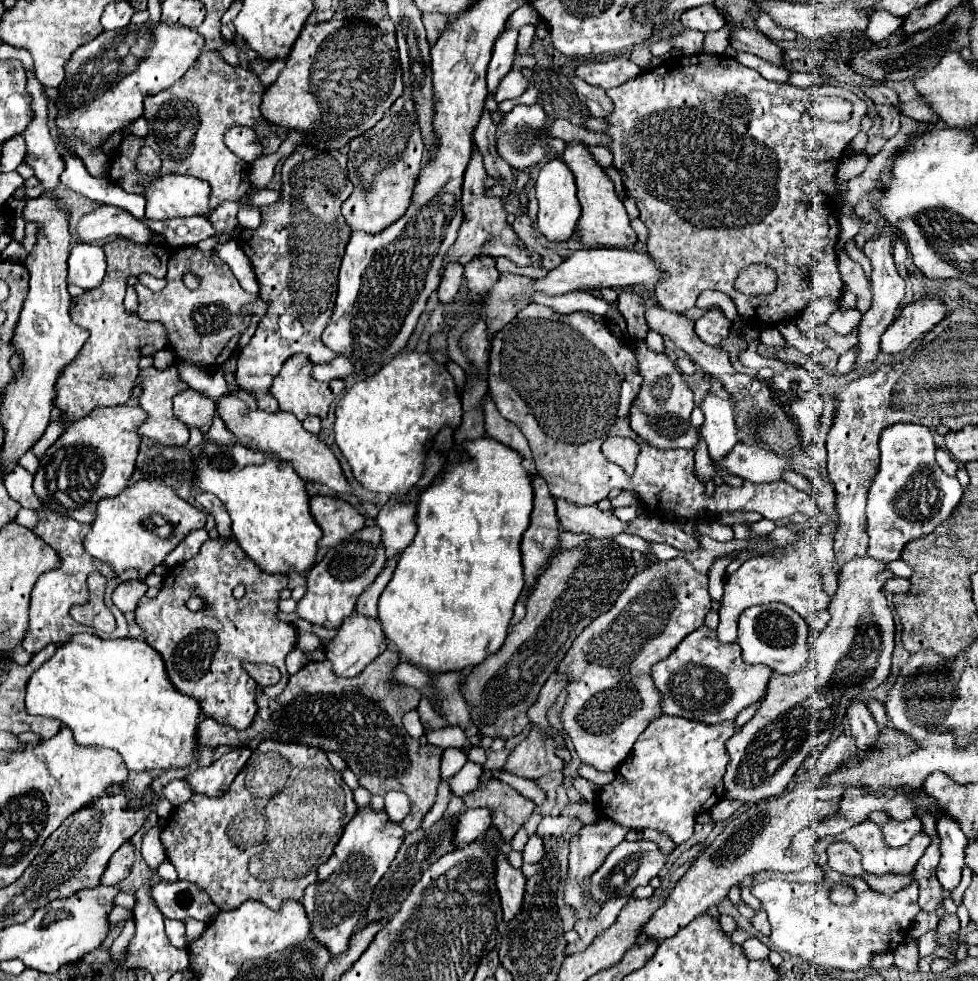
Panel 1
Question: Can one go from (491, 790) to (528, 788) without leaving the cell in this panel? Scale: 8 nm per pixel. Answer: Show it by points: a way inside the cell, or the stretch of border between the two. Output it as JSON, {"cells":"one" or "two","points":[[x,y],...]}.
{"cells":"two","points":[[493,776],[517,789],[518,793],[531,799],[536,805]]}

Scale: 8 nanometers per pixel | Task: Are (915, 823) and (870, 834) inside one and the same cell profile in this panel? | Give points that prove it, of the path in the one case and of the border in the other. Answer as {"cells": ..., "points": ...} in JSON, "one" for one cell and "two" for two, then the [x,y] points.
{"cells":"two","points":[[879,827],[884,836],[884,842],[893,848],[902,847],[902,845],[909,843],[910,839],[913,839],[918,833],[923,832]]}

